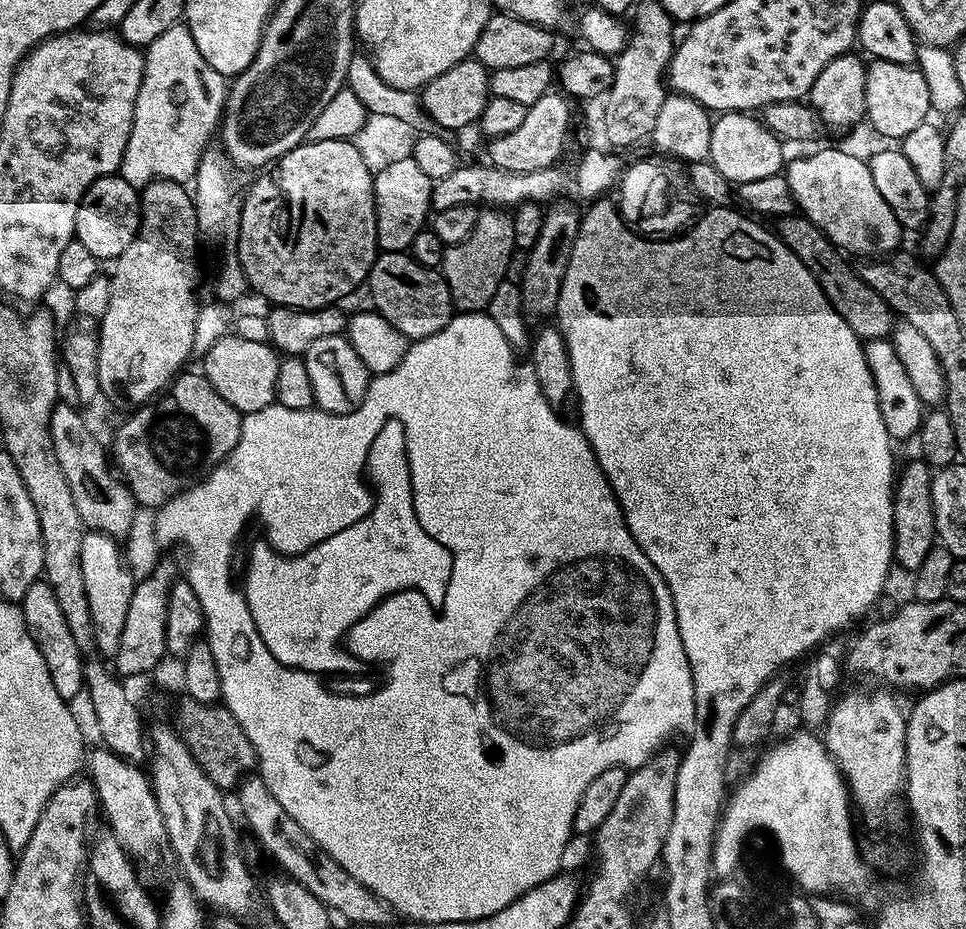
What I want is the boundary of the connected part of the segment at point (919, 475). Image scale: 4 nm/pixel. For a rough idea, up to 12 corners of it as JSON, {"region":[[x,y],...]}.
{"region":[[913,458],[892,490],[897,565],[919,573],[937,539],[933,469]]}

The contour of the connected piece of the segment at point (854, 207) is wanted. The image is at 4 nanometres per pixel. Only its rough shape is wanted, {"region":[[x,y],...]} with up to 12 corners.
{"region":[[797,155],[795,207],[837,248],[883,258],[902,229],[867,159]]}

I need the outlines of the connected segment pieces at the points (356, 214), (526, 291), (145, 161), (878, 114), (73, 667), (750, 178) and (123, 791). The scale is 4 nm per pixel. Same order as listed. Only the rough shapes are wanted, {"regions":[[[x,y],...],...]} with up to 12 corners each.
{"regions":[[[352,140],[290,150],[240,206],[244,278],[327,308],[378,255]],[[572,202],[544,213],[520,276],[520,304],[551,317],[580,233]],[[183,23],[144,52],[118,175],[185,186],[228,84]],[[866,67],[866,124],[899,142],[929,123],[919,67]],[[41,578],[19,601],[24,625],[69,702],[85,691],[84,662]],[[722,112],[708,160],[739,186],[777,175],[780,137],[763,119]],[[103,746],[87,757],[107,831],[156,864],[166,822],[143,767]]]}

